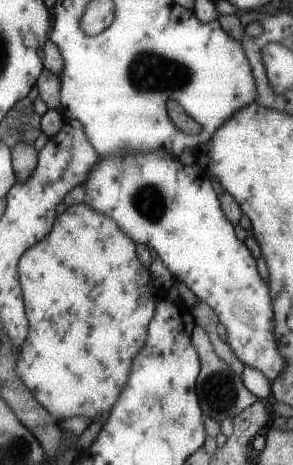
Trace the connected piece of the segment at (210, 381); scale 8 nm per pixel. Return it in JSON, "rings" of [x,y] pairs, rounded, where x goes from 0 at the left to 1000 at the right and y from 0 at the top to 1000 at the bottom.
{"rings":[[[659,701],[652,727],[655,744],[669,748],[669,757],[676,757],[676,766],[683,766],[686,789],[669,817],[669,847],[676,849],[676,865],[683,865],[683,877],[689,877],[696,899],[737,903],[747,914],[758,912],[768,901],[795,905],[833,877],[867,869],[884,856],[840,834],[823,809],[799,804],[792,791],[744,766],[741,753],[713,727],[713,718],[689,701]]]}

